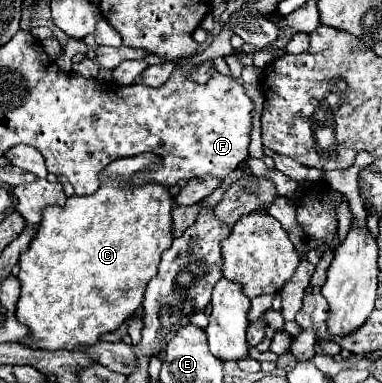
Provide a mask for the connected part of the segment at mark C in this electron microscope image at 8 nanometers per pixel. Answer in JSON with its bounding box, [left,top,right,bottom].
[16,153,174,351]

